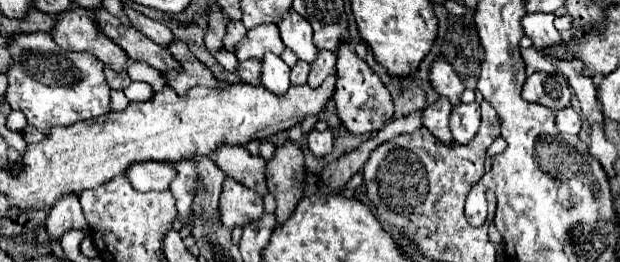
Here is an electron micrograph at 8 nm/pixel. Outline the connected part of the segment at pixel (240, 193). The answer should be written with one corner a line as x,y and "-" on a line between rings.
225,178
219,202
221,222
227,230
233,230
235,226
243,228
263,214
263,198
247,186
233,182
233,178

